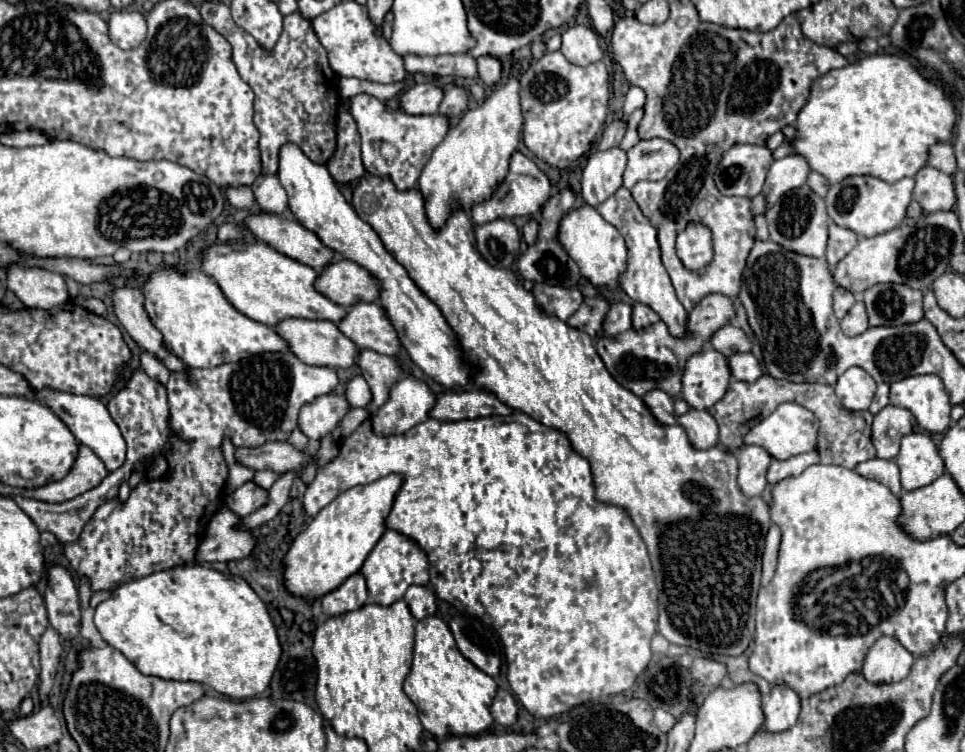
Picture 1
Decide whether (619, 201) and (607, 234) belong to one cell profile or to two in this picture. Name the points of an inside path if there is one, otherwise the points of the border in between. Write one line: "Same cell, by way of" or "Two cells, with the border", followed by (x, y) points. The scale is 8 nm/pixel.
Two cells, with the border (596, 209), (606, 222), (612, 224), (620, 232), (626, 243), (626, 270), (618, 278), (619, 287)

